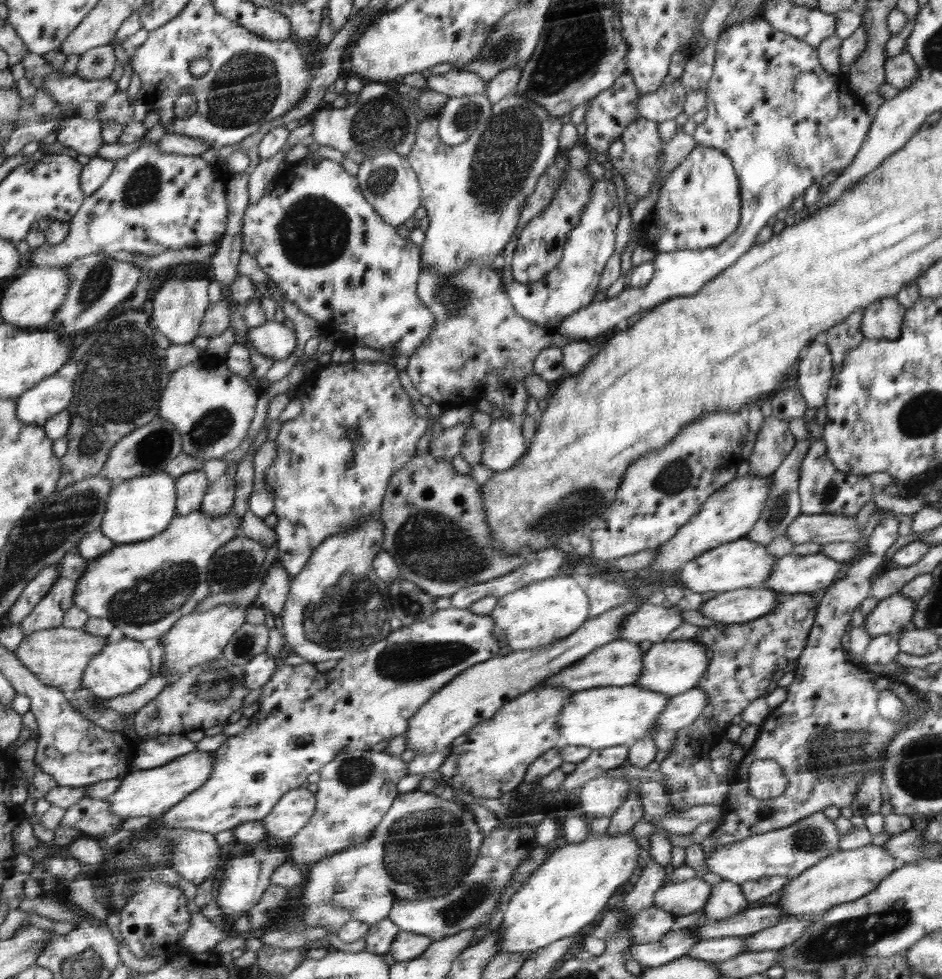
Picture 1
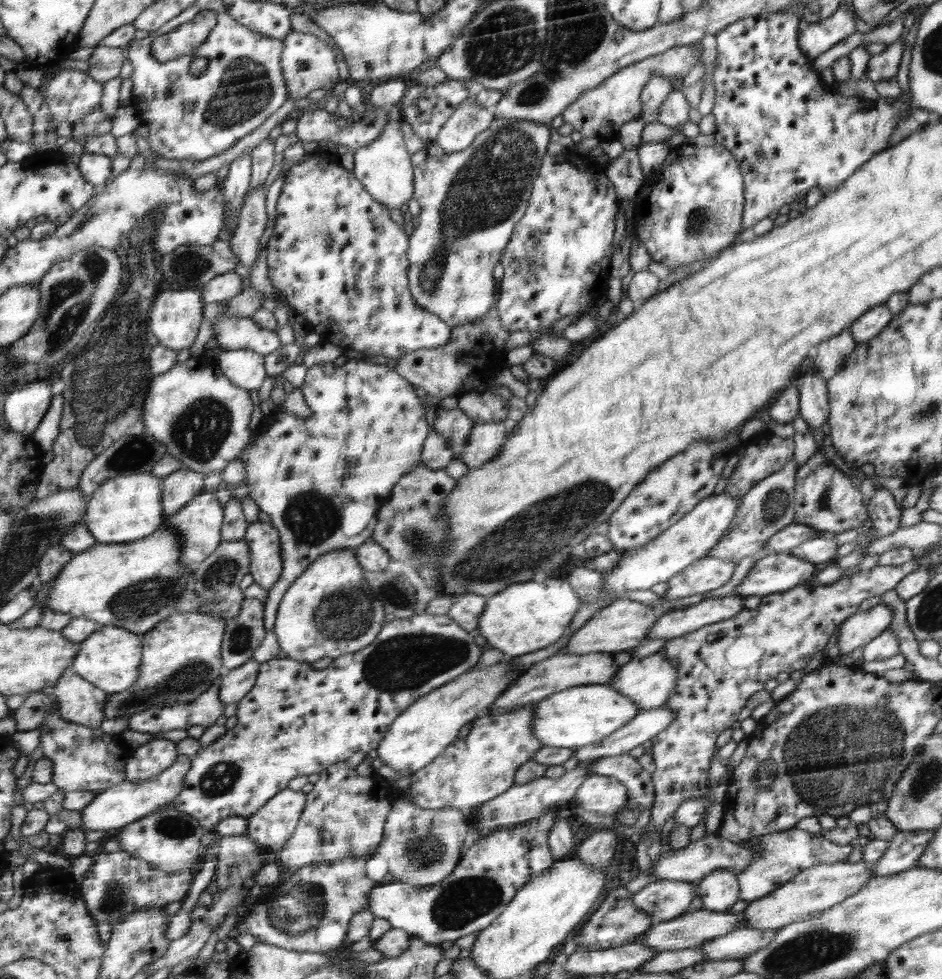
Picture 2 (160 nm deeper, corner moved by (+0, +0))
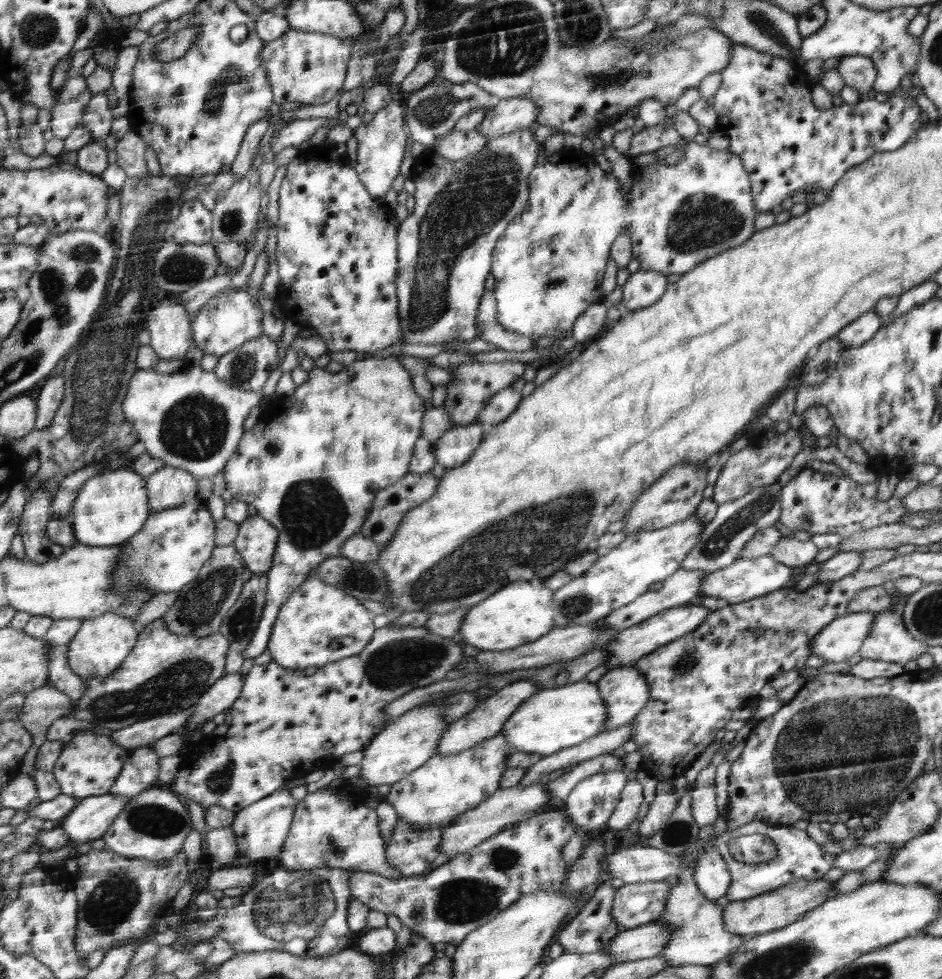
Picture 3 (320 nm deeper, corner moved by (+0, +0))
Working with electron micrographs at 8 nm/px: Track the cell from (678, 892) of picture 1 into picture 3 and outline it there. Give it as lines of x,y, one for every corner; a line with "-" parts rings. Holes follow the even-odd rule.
648,881
626,884
616,889
612,919
620,931
656,922
666,910
668,892
672,890
666,881

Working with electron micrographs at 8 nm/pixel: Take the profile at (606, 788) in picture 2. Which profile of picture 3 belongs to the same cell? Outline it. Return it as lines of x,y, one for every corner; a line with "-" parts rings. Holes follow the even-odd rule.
611,770
592,774
581,780
565,798
565,812
576,826
588,828
588,835
594,834
594,828
606,826
625,784
625,772

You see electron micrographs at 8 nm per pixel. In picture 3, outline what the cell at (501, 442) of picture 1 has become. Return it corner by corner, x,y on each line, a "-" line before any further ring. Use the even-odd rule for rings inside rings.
478,423
454,427
451,431
444,433
442,438
434,442
435,466
432,467
432,474
440,474
438,466
446,469
461,465
466,462
476,448
479,448
484,440
484,432
487,430

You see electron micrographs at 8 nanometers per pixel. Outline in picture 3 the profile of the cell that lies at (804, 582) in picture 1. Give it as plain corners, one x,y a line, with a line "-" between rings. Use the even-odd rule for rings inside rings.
769,555
756,559
740,558
734,564
730,564
727,568
718,569
708,573
706,580
702,584
702,589
698,595
718,599
721,604
736,604
751,600
756,597
764,597
768,593
784,588
784,585
790,584
790,578
794,576
792,567
788,567
779,560

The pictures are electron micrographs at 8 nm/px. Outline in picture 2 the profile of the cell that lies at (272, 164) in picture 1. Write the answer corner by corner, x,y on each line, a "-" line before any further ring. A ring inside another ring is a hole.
263,183
263,186
246,194
237,227
229,239
231,251
244,268
248,268
255,262
258,242
262,234
266,232
266,224
268,224
265,203
266,188

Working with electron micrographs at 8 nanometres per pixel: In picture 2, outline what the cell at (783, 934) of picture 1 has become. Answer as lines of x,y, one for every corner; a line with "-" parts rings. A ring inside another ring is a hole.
736,928
698,947
706,955
708,961
742,959
772,942
777,932
778,930

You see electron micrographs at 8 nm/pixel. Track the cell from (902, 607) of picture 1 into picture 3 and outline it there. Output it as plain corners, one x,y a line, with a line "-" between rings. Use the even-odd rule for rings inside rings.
874,612
846,613
844,616
830,621
828,626
820,630
812,639
811,654
822,656
826,662
853,662
863,640
868,636
874,622

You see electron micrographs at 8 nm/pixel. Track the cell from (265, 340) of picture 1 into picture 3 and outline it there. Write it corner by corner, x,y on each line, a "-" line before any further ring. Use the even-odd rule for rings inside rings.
226,288
218,293
198,311
192,320
193,337
196,346
206,354
222,356
238,349
248,341
263,336
263,316
261,308
252,304
253,298
244,289

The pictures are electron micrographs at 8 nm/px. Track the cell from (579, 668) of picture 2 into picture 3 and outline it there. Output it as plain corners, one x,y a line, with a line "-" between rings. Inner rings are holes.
519,680
505,685
504,688
493,692
492,695
476,709
468,713
465,717
459,718
458,721
451,722
450,728
444,732
442,740
438,744
439,754
458,754
464,750
472,749
473,746
479,745
481,742
487,741
495,736
506,724
506,722
516,713
519,706
528,698
535,697
544,688
538,687
533,682

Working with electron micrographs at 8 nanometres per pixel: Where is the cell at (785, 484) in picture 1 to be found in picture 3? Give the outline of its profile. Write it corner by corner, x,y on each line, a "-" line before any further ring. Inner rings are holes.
778,482
748,492
742,498
719,505
716,516
700,533
698,544
686,554
681,569
712,571
727,568
740,559
740,552
763,528
774,527
781,513
782,485

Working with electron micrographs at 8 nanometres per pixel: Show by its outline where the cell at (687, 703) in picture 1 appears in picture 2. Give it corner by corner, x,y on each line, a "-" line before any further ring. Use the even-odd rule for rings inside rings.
667,705
642,710
636,718
628,721
622,729
615,730
604,740
575,749
573,756
580,763
593,758
628,753
665,729
674,717
675,714

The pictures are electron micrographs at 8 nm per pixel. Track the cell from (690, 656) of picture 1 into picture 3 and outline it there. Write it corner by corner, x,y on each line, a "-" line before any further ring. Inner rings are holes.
635,665
608,670
597,685
608,707
602,732
629,724
651,702
648,678

